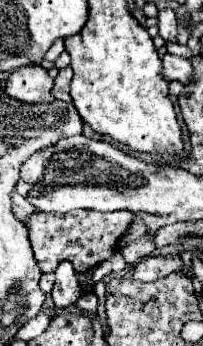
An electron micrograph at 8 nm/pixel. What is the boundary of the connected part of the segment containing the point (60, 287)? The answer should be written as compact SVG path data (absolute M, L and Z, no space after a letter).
M61 262L59 268L55 270L55 288L51 292L51 298L55 302L55 308L69 308L73 306L79 298L81 298L81 290L79 290L79 282L75 278L75 270L69 262Z

